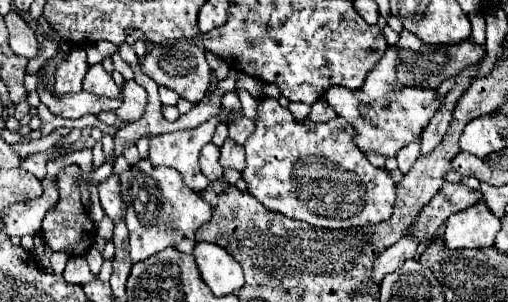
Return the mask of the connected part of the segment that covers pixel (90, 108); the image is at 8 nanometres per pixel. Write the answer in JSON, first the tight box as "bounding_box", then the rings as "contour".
{"bounding_box":[38,88,122,118],"contour":[[[38,88],[40,100],[48,106],[48,110],[56,116],[64,116],[64,118],[82,118],[86,114],[94,114],[98,116],[98,112],[104,110],[116,110],[122,106],[122,98],[102,98],[102,96],[94,96],[90,92],[78,92],[78,94],[68,94],[62,96],[60,100],[54,98],[52,92]]]}

